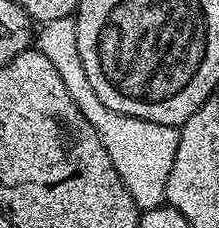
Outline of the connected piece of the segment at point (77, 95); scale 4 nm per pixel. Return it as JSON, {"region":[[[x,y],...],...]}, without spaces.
{"region":[[[59,18],[44,23],[36,31],[35,49],[43,52],[51,64],[55,64],[55,72],[59,72],[63,84],[67,84],[67,92],[71,92],[71,100],[87,116],[91,128],[101,137],[103,148],[107,148],[107,156],[111,156],[111,164],[115,164],[115,172],[119,172],[119,180],[131,192],[131,200],[135,200],[138,211],[144,212],[162,205],[165,202],[167,176],[171,176],[171,164],[175,164],[175,148],[179,148],[178,127],[154,122],[142,122],[126,114],[115,112],[95,96],[95,88],[91,88],[91,80],[87,80],[87,72],[83,72],[83,60],[79,56],[79,36],[76,21]]]}

